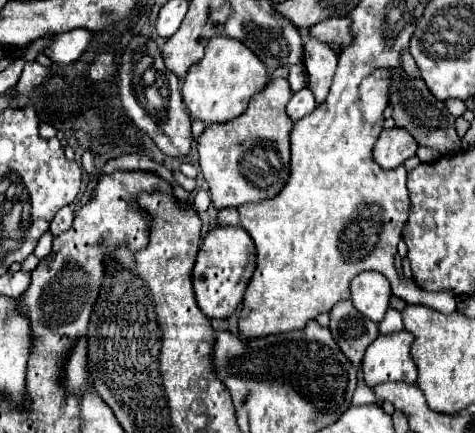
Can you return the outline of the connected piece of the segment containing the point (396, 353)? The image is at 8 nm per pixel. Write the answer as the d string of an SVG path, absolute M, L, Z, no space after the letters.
M402 330L390 336L378 336L368 346L362 366L366 386L374 388L384 382L416 382L418 370L410 356L412 338L410 332Z

